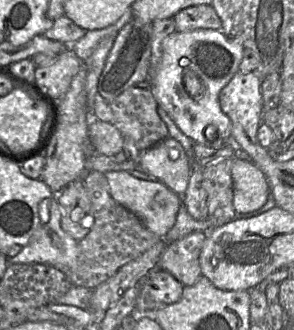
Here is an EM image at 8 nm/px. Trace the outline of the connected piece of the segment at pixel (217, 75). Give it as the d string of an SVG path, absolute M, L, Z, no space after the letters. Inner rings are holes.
M222 30L174 31L164 38L161 62L149 78L152 93L158 107L165 110L194 143L210 146L209 130L213 130L214 138L217 131L219 138L231 140L231 120L220 107L219 93L239 71L243 50L244 47L240 43L228 37ZM187 72L194 73L201 81L201 95L196 93L192 96L186 90L184 75Z

